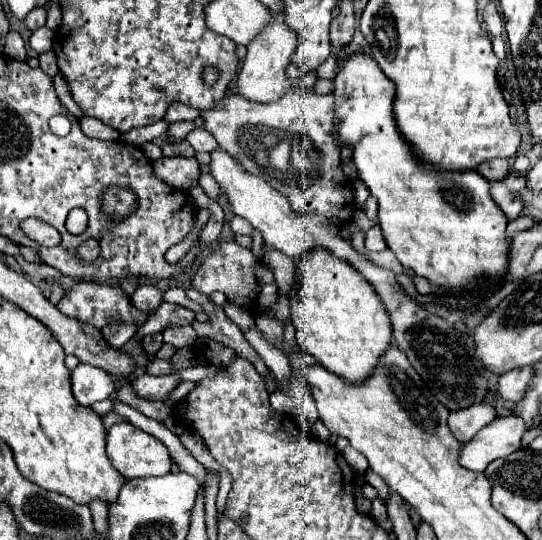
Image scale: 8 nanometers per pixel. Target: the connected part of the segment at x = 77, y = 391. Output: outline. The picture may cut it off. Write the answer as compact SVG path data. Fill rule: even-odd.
M79 363L71 373L73 395L83 407L91 407L97 401L109 399L115 391L113 379L99 367L91 367L89 363Z

